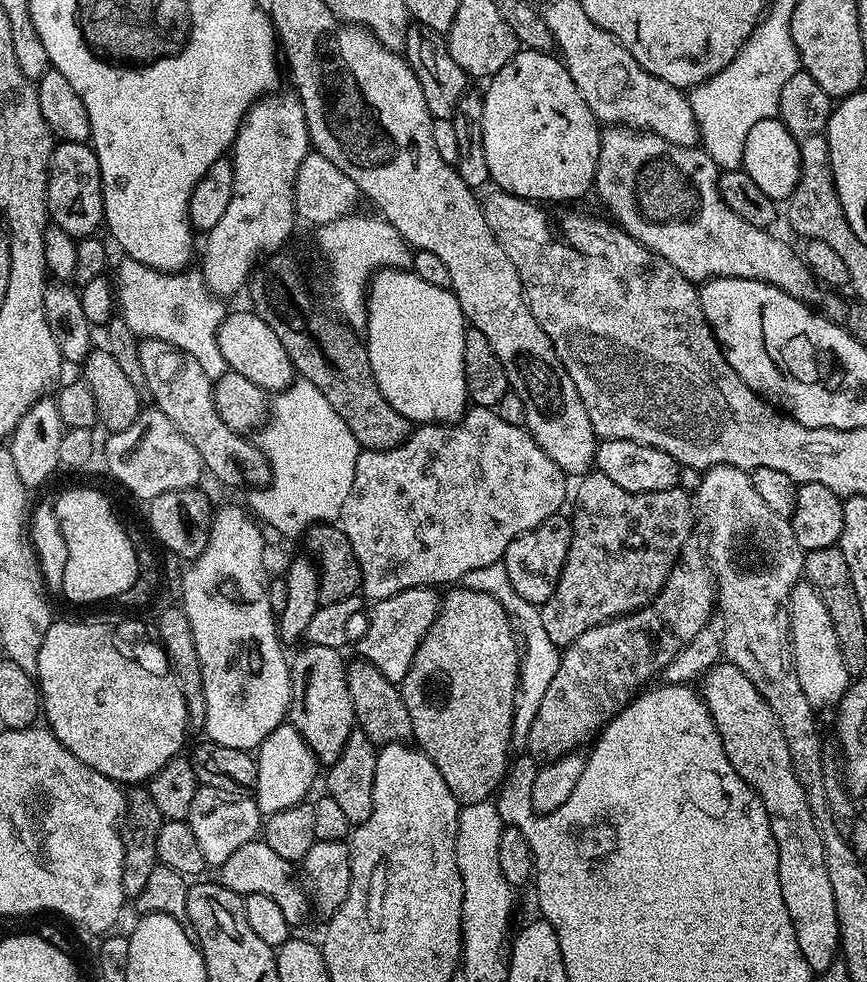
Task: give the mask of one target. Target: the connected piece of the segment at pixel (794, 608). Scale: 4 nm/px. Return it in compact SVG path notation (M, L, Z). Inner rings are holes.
M801 582L794 586L788 599L788 617L792 631L792 657L802 694L806 694L816 710L821 710L827 704L839 704L850 683L850 669L840 649L836 624L830 622L830 610L826 610L826 602L822 602L812 584Z

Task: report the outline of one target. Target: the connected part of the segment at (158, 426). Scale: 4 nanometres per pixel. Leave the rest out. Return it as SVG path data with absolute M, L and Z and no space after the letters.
M145 407L138 418L134 418L134 422L126 426L126 430L118 430L107 438L109 440L102 444L102 452L104 448L104 460L108 463L109 474L141 502L158 498L158 494L197 487L201 483L200 475L205 475L206 469L198 450L194 450L194 442L190 442L190 438L186 438L186 434L182 434L182 430L178 430L178 426L174 426L174 422L170 422L170 418L166 418L166 414L162 414L158 407Z

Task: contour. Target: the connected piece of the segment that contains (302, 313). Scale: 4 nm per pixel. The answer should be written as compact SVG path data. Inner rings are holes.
M269 255L252 273L246 285L246 293L252 299L251 310L278 334L295 371L326 394L326 402L330 402L338 418L350 426L350 434L354 434L361 449L397 448L408 439L414 425L398 414L398 410L386 402L382 390L378 390L365 341L361 337L359 340L356 337L359 335L331 311L323 312L316 305L311 290L304 285L304 272L299 262L292 256L282 255Z

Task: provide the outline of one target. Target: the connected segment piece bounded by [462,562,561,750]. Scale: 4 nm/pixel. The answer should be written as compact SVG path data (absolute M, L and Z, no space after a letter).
M502 562L482 566L482 570L470 570L470 574L464 576L462 584L463 587L472 588L476 592L490 594L508 611L508 615L512 617L515 627L518 629L518 636L522 641L522 659L520 661L520 685L516 691L516 701L514 702L512 746L516 750L527 749L528 735L530 734L530 725L534 722L534 714L538 714L538 705L541 704L542 697L550 687L554 674L558 674L561 649L554 642L550 642L550 637L546 635L546 629L542 627L539 607L526 602L516 593L514 586L510 586L510 578L506 574L506 566Z

